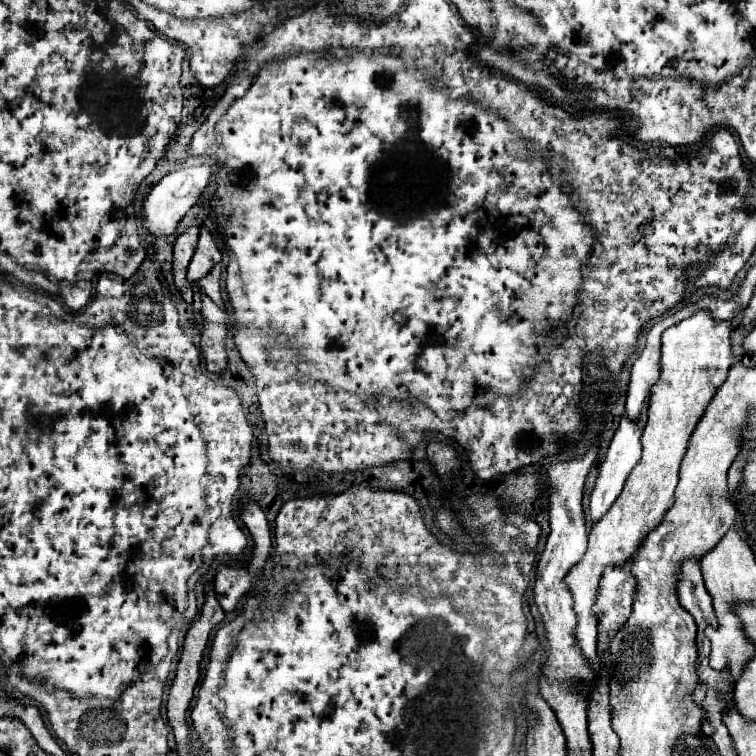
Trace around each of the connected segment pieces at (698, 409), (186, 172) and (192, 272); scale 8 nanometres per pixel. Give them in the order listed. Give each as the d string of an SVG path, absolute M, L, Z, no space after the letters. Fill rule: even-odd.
M709 309L693 313L663 333L661 379L657 385L653 385L649 399L649 419L641 437L641 461L629 473L625 487L609 513L591 527L583 559L565 577L565 585L575 601L575 639L595 673L599 673L601 665L595 647L599 617L593 613L593 605L599 593L601 573L609 565L625 565L625 561L629 561L641 547L645 537L655 531L657 525L661 525L665 513L675 501L673 493L679 483L679 469L689 437L697 427L697 421L703 417L705 407L713 399L713 393L725 383L733 363L735 357L731 351L731 321L713 319Z
M185 165L177 171L171 171L169 175L165 175L147 195L145 203L143 203L143 219L145 219L145 227L155 233L155 235L171 235L177 227L177 223L183 219L183 215L199 201L201 193L205 191L205 187L209 185L213 175L213 167L211 165Z
M203 227L199 233L199 243L195 249L195 255L189 263L189 271L187 271L187 279L189 281L199 281L201 277L205 277L209 273L209 269L221 261L221 253L215 247L215 241L211 237L211 233Z

